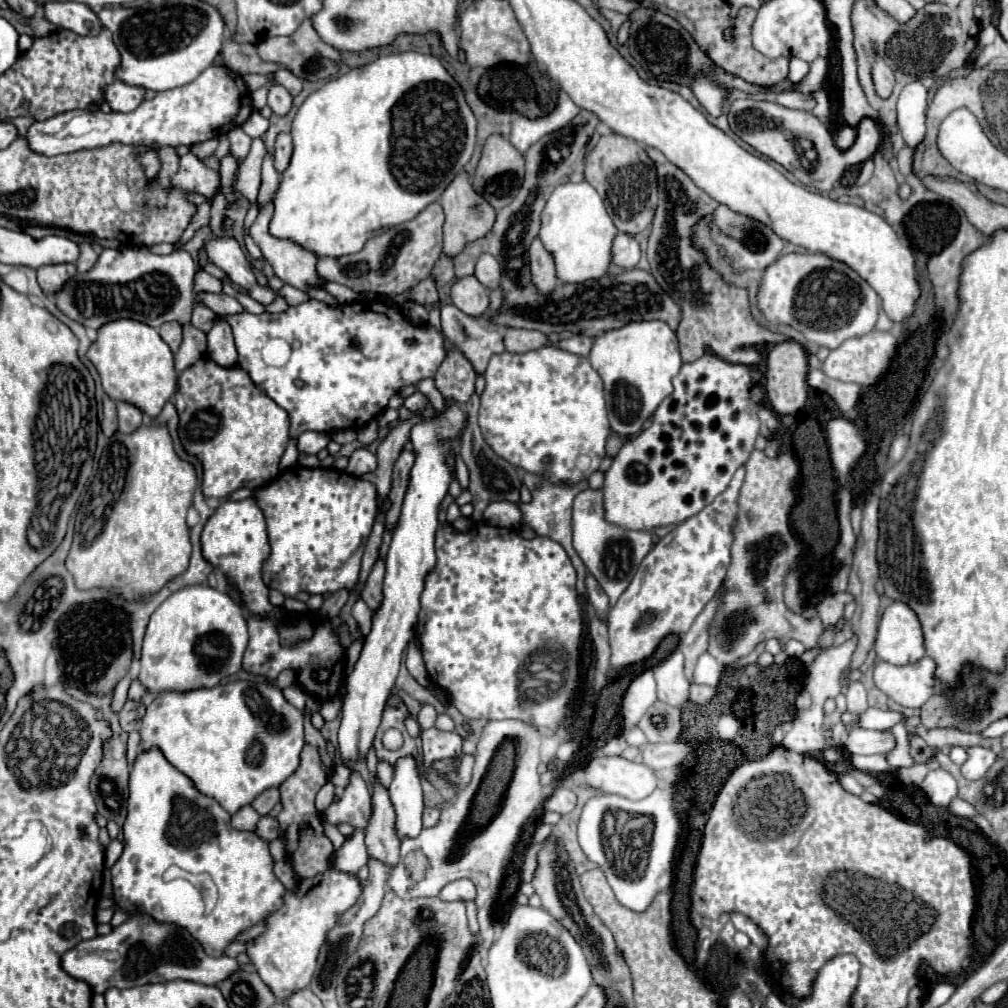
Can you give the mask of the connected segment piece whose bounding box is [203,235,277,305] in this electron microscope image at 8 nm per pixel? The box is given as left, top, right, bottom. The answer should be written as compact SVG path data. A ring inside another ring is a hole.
M209 235L203 243L209 261L215 263L219 269L225 271L225 275L229 277L229 281L233 281L235 285L241 285L243 289L249 291L249 295L253 299L257 299L263 305L269 305L277 293L269 287L261 287L253 275L253 269L241 249L241 245L233 239L233 237L215 237Z

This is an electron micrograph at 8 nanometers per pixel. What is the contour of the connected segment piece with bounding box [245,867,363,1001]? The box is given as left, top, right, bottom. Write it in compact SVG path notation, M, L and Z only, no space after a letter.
M335 867L327 869L325 873L313 879L297 881L295 889L287 889L283 905L265 917L267 929L255 939L247 941L247 957L255 965L259 977L271 987L279 1001L285 1001L295 989L303 989L309 985L327 931L333 929L341 915L357 903L361 891L363 887L359 883L359 877L337 871Z

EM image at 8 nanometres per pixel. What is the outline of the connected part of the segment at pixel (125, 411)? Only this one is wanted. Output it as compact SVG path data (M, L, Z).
M119 401L117 403L117 413L119 413L119 431L121 433L133 433L141 425L143 413L135 405Z

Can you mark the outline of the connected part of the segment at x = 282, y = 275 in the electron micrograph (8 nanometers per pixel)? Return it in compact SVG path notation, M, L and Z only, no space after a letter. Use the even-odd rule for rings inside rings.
M271 199L269 203L265 203L265 205L259 209L257 219L255 219L253 225L249 227L251 239L259 245L259 249L263 251L263 257L265 257L265 259L269 261L269 265L273 267L275 275L277 275L279 279L283 279L287 285L293 285L293 287L297 287L297 289L301 289L301 291L307 291L309 285L317 287L317 285L321 283L321 277L315 273L317 255L311 253L311 251L307 251L307 249L303 249L301 245L297 245L297 243L291 241L291 239L273 237L273 235L269 233L269 221L271 221L271 217L273 217L273 199Z

